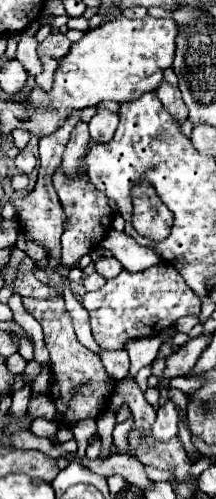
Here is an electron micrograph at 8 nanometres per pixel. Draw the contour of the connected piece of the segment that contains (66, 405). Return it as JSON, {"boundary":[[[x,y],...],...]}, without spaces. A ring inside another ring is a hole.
{"boundary":[[[22,297],[24,309],[40,321],[44,329],[46,349],[50,351],[50,371],[52,371],[52,387],[50,387],[50,399],[56,405],[56,421],[72,427],[84,419],[98,419],[104,413],[104,407],[108,407],[110,395],[116,387],[114,379],[104,371],[100,359],[96,353],[86,349],[72,329],[70,315],[64,307],[64,299],[34,299],[34,297]]]}

